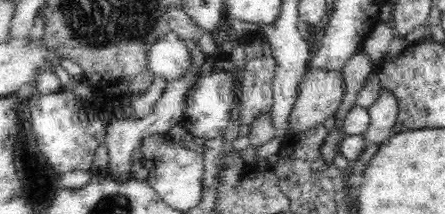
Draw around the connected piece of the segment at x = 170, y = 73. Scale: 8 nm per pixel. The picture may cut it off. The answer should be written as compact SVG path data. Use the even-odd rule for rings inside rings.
M173 31L162 35L156 43L152 43L146 57L148 58L148 70L155 75L161 75L168 82L182 77L186 73L186 69L190 67L190 48L181 39L178 39Z

